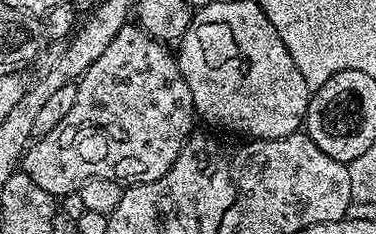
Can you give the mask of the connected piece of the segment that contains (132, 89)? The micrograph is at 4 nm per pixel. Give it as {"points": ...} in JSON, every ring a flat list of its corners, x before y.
{"points":[[128,25,113,37,113,45,89,66,78,80,77,105,73,113,49,133,38,136,24,151,22,174,28,175,45,193,62,197,78,191,89,177,109,177,120,181,148,183,157,181,177,161,181,149,196,130,197,112,193,93,179,68,170,46,154,39,138,25]]}

